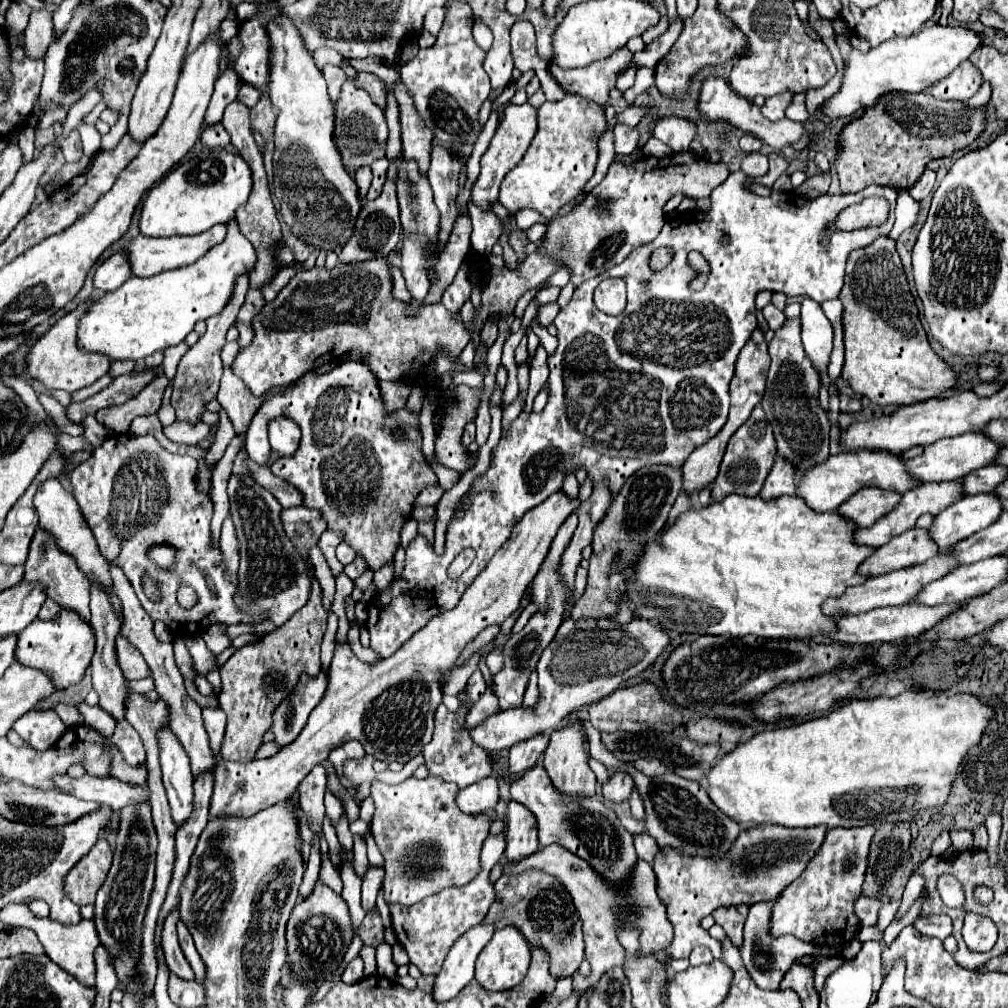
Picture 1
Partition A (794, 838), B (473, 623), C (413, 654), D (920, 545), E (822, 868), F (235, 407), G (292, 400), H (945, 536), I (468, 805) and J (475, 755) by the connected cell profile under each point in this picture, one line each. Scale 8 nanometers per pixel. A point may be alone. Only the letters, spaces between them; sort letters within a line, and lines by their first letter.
A
B C
D
E
F
G
H
I
J

